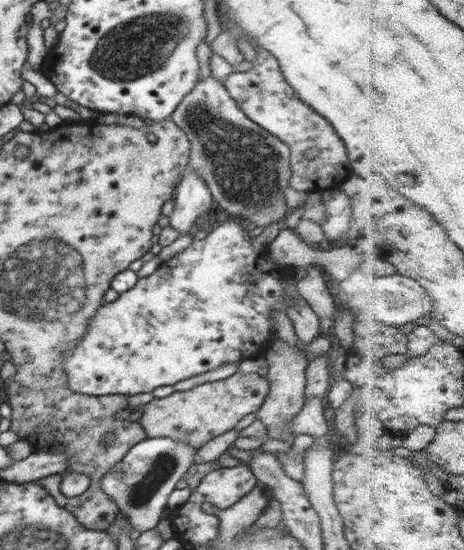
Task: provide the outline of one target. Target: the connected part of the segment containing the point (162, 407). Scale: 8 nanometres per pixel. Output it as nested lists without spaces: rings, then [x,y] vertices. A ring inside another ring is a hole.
[[[242,373],[218,381],[200,384],[189,391],[174,391],[137,409],[135,419],[147,431],[148,438],[172,438],[201,448],[210,439],[232,430],[246,415],[256,413],[265,402],[270,390],[267,377],[258,373]]]

